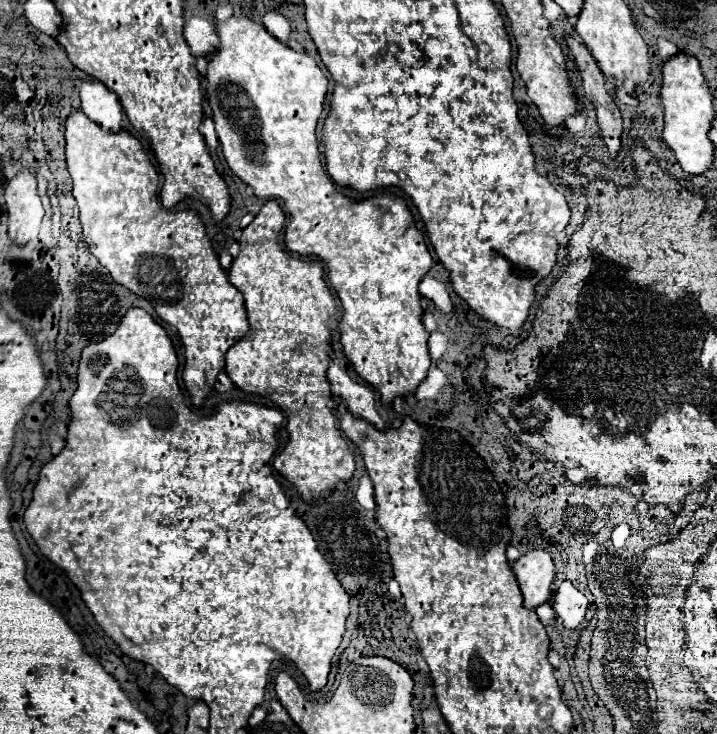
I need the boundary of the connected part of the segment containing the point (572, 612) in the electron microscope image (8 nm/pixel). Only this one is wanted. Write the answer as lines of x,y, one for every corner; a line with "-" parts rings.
562,581
556,589
552,609
556,611
562,625
574,631
584,621
584,615
588,611
588,599
570,581

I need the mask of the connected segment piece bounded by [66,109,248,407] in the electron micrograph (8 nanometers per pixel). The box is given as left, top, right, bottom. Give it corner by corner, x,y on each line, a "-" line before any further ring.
74,109
66,119
66,165
74,181
72,195
80,209
80,225
88,249
110,271
116,283
150,299
158,317
178,329
186,347
182,379
192,395
192,403
200,407
204,397
212,391
218,373
224,369
226,351
248,331
242,293
236,291
228,279
228,273
220,267
212,241
206,235
204,221
194,209
164,211
156,199
158,173
146,157
140,141
126,129
102,129
80,109

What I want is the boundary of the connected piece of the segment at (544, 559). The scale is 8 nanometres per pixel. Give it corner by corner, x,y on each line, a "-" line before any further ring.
542,549
530,551
522,555
514,563
512,569
518,577
520,591
524,595
524,605
528,609
536,609
552,597
552,583
556,577
556,567
548,551
542,551

